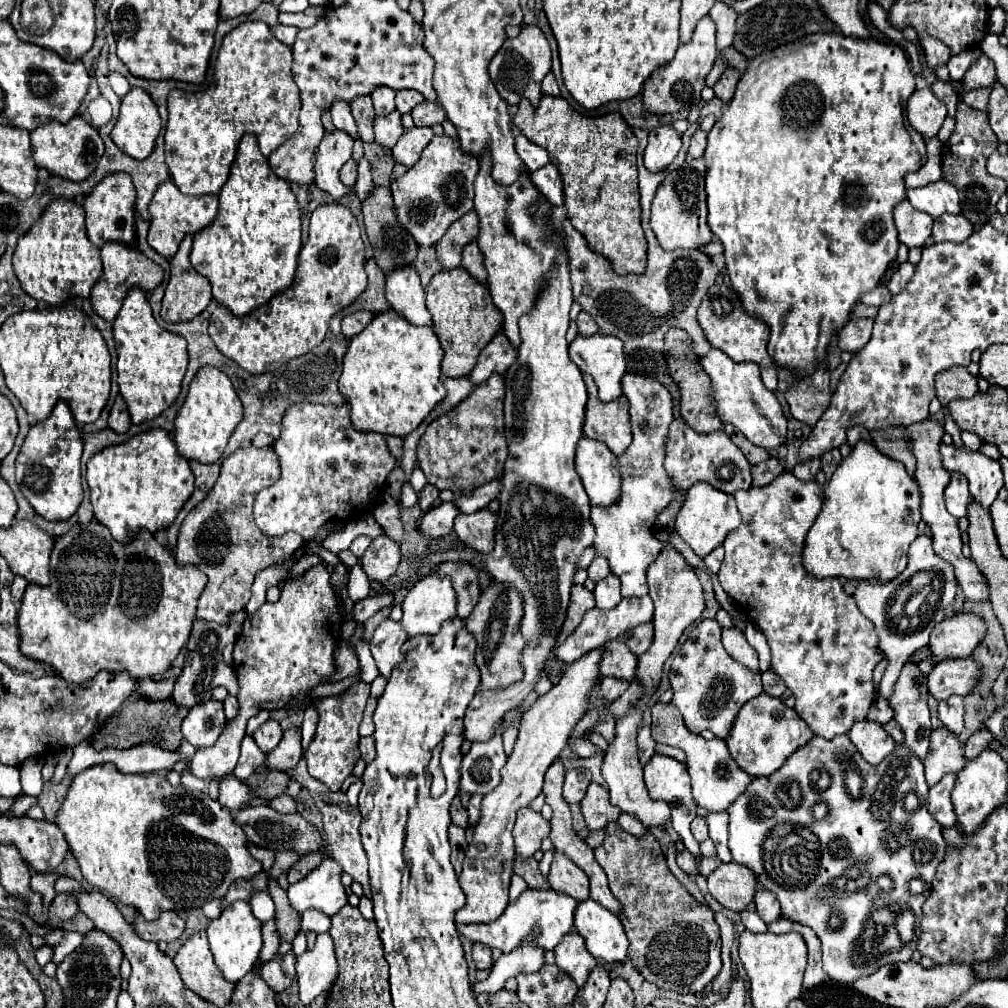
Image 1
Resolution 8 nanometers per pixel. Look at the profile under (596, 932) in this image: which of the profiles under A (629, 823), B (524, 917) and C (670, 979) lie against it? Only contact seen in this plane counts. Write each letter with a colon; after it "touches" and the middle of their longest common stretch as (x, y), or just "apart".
A: apart
B: touches (573, 916)
C: touches (626, 936)

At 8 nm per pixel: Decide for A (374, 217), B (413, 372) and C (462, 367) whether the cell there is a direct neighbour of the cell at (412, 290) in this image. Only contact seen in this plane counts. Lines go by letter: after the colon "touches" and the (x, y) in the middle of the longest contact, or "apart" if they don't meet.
A: touches (399, 266)
B: touches (408, 320)
C: touches (428, 309)

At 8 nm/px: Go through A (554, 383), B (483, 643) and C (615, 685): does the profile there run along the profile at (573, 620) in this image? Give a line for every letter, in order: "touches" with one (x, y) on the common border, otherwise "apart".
A: touches (565, 615)
B: apart
C: apart

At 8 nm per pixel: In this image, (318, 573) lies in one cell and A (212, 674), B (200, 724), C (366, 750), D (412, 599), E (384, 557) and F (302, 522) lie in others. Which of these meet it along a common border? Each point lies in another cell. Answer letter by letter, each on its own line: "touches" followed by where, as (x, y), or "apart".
A: touches (236, 680)
B: touches (216, 740)
C: apart
D: apart
E: apart
F: apart

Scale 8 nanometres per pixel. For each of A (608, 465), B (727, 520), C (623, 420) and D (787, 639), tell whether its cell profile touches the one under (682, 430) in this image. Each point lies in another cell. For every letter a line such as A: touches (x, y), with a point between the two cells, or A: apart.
A: apart
B: touches (690, 488)
C: apart
D: touches (741, 489)

